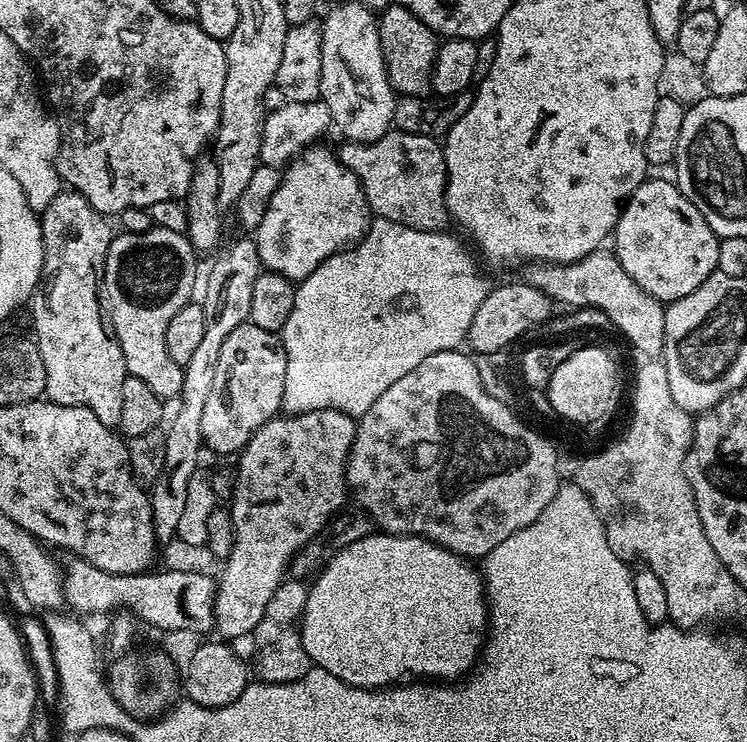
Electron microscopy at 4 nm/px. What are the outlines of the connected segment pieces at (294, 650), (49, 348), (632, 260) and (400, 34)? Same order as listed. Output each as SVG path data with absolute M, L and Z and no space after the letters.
M288 578L278 586L278 590L274 590L274 598L270 598L270 602L266 602L266 614L262 614L262 622L258 622L256 631L250 637L252 648L256 651L256 668L254 664L254 672L255 675L256 672L260 675L257 677L265 684L289 684L295 680L301 680L308 673L308 669L313 667L312 659L308 657L300 641L299 629L300 617L304 615L308 590L309 585L305 581Z
M61 190L54 198L54 202L50 202L50 206L42 213L40 221L40 229L44 235L44 275L42 277L42 293L44 297L33 299L30 304L30 309L36 317L33 318L32 324L36 327L35 343L38 350L41 352L42 362L45 363L46 382L43 395L51 400L53 404L61 404L62 406L82 406L86 410L90 410L94 414L98 414L98 422L109 426L119 425L122 418L122 382L125 376L128 375L128 367L122 358L122 350L120 344L114 339L106 327L105 317L102 315L102 296L98 291L98 273L103 269L104 259L108 253L108 247L114 235L114 229L107 224L105 217L101 213L95 212L90 206L90 202L80 192L71 190Z
M645 179L643 184L639 184L621 207L614 233L614 255L622 270L630 274L630 278L642 291L653 296L655 300L671 302L686 298L690 290L698 290L698 286L702 286L702 282L706 282L706 278L710 278L710 274L717 271L721 237L714 230L710 230L706 218L702 218L699 210L680 193L680 189L671 179L652 179Z
M392 2L379 13L380 49L392 91L400 96L422 96L432 87L432 71L438 47L437 33L426 27L403 3Z

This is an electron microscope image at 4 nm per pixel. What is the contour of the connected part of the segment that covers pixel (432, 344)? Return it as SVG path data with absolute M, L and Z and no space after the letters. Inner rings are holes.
M379 218L371 221L368 233L364 235L364 239L359 244L336 253L331 256L326 262L322 262L312 271L307 278L299 281L295 285L296 293L294 294L294 310L290 310L290 318L286 318L286 326L282 330L282 339L284 341L284 349L286 350L286 390L284 391L284 402L282 405L283 411L288 414L298 412L313 412L314 410L338 410L347 416L358 418L362 414L366 414L366 410L370 410L370 406L374 406L374 402L378 402L378 397L382 395L389 386L394 386L394 382L398 382L398 378L403 378L404 375L410 374L410 370L414 370L414 366L418 366L418 362L423 362L424 359L430 358L430 354L438 354L439 352L450 352L459 349L461 345L468 339L468 331L470 330L470 322L474 322L474 310L478 310L478 306L482 306L484 297L488 295L489 285L484 285L479 280L480 272L476 269L474 261L468 257L466 249L462 248L458 241L452 236L447 236L447 231L441 230L438 232L423 232L422 230L414 230L410 226L402 226L398 222L390 222L389 220L381 220Z

